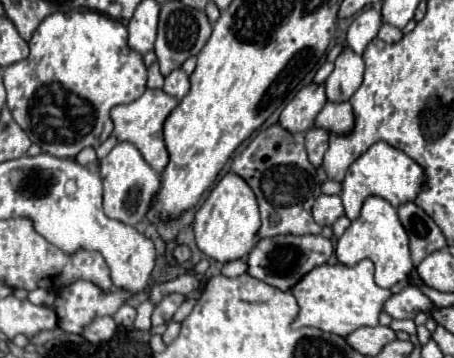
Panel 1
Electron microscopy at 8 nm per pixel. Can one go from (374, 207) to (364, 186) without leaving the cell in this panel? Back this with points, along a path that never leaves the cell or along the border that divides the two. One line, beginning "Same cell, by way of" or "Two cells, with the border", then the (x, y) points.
Two cells, with the border (352, 221), (359, 218), (361, 208), (363, 207), (363, 202), (369, 196), (380, 196), (381, 198), (387, 200), (387, 202), (390, 202), (397, 209)

